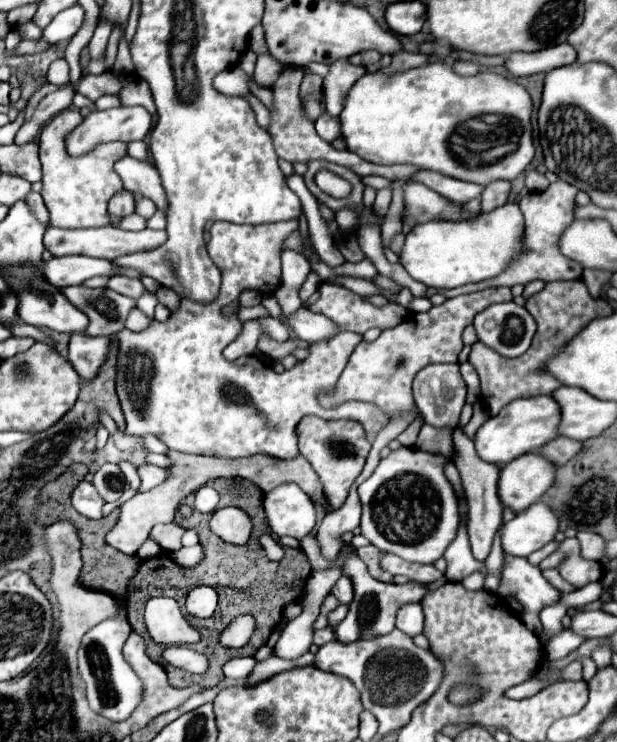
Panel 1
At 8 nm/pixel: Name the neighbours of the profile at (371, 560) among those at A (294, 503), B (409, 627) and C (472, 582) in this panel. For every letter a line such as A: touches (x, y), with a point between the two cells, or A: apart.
A: apart
B: apart
C: apart

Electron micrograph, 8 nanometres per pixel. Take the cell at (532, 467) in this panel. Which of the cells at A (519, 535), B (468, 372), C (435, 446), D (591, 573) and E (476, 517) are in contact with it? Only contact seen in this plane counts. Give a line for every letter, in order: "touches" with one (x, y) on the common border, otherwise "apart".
A: touches (527, 507)
B: apart
C: apart
D: apart
E: touches (497, 491)

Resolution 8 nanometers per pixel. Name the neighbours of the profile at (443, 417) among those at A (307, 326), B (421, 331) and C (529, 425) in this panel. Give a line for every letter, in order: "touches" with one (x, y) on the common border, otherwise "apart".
A: apart
B: touches (421, 369)
C: apart

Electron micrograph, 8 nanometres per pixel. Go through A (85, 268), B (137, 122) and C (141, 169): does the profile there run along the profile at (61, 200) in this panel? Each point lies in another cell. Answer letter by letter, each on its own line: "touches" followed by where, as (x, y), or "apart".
A: apart
B: touches (93, 147)
C: touches (118, 173)

